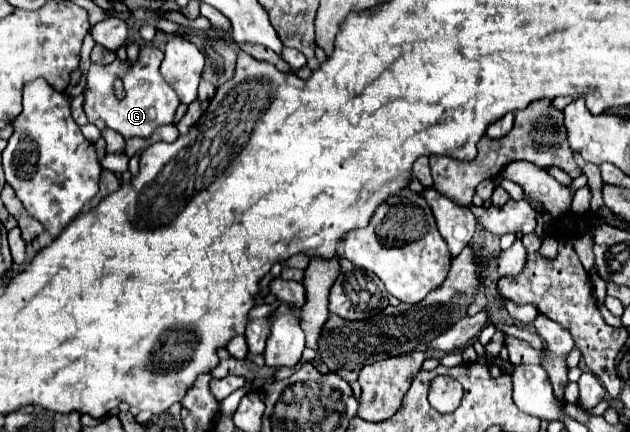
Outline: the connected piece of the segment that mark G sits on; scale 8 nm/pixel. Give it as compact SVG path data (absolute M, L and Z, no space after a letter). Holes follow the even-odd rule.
M144 45L140 49L138 61L132 67L128 67L128 63L120 63L118 59L112 65L90 65L88 83L84 89L84 111L88 115L88 121L94 123L96 119L102 119L106 127L118 131L124 139L130 137L148 139L156 127L174 123L180 99L176 91L172 91L172 87L160 75L162 57L164 53L160 49ZM116 79L122 79L124 83L126 97L122 101L118 101L112 93L112 85Z

